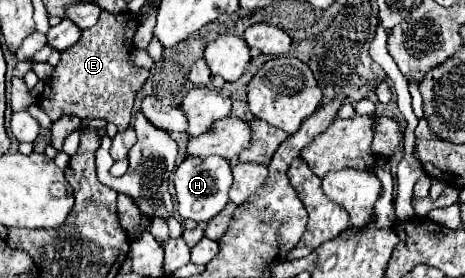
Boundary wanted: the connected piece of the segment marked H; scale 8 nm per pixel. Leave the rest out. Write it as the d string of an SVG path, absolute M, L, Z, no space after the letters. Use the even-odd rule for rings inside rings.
M186 157L176 173L174 173L174 187L176 187L176 211L184 219L194 221L210 221L216 217L228 203L228 189L232 187L232 169L226 159L220 157Z

